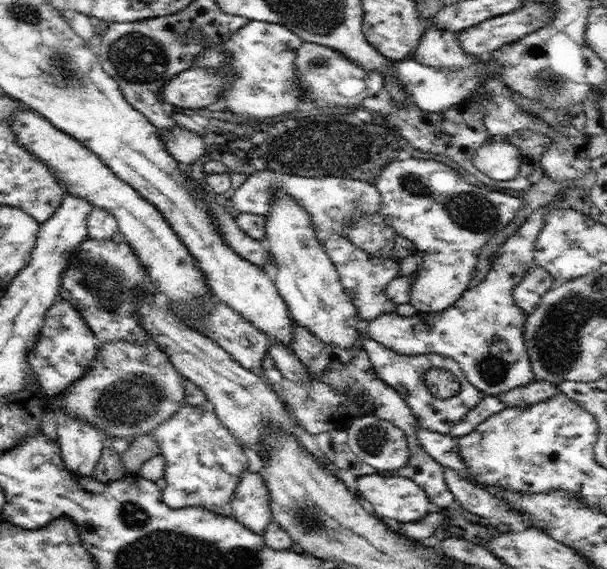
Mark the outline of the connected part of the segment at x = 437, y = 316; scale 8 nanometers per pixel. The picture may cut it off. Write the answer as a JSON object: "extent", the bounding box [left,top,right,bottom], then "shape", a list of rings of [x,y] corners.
{"extent":[362,204,554,397],"shape":[[[548,204],[532,213],[527,221],[520,225],[518,231],[504,242],[498,253],[499,257],[493,260],[485,280],[474,288],[467,289],[452,307],[436,313],[418,311],[414,316],[407,317],[400,316],[396,312],[386,313],[362,324],[362,326],[367,329],[367,333],[376,342],[400,354],[409,354],[410,356],[432,354],[454,359],[459,364],[468,382],[481,390],[484,395],[496,397],[497,394],[533,383],[536,380],[524,342],[524,327],[527,317],[524,310],[516,305],[514,290],[525,277],[529,268],[535,264],[536,240],[542,232],[545,214],[552,212],[552,210],[554,208],[549,207]]]}

